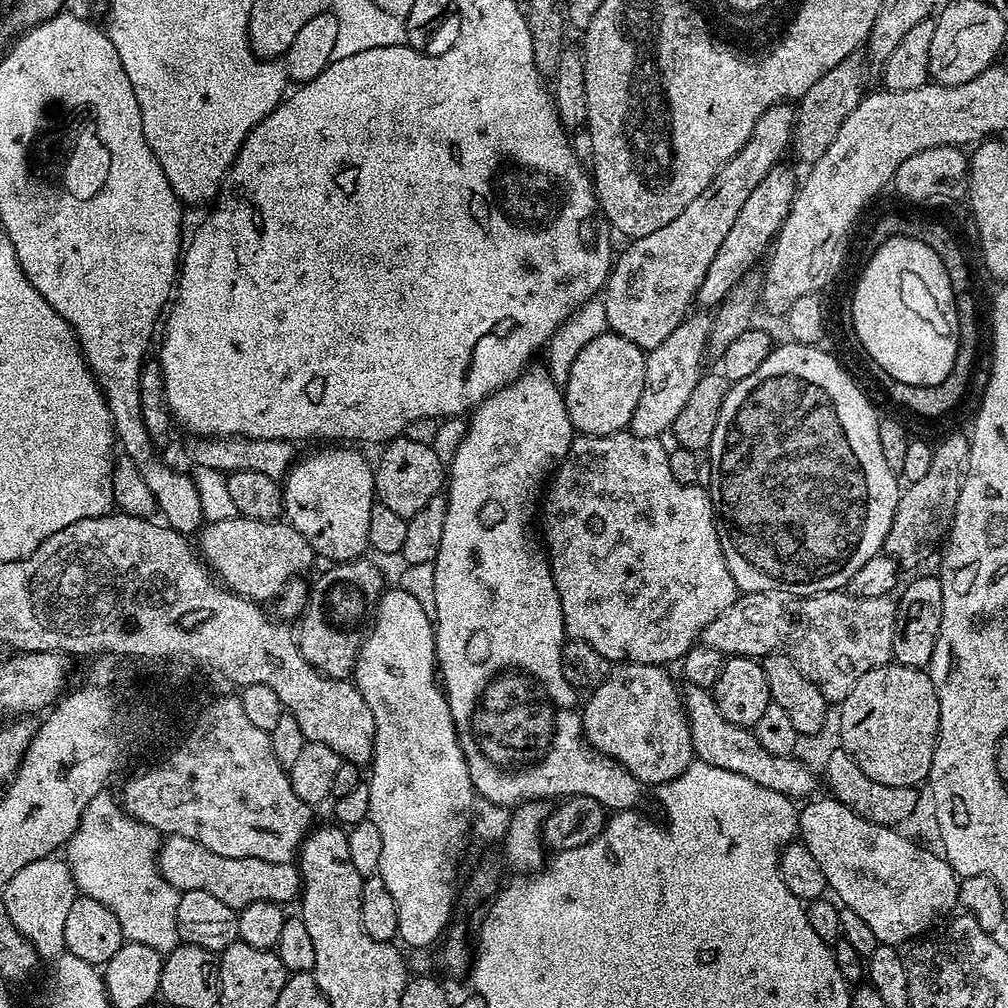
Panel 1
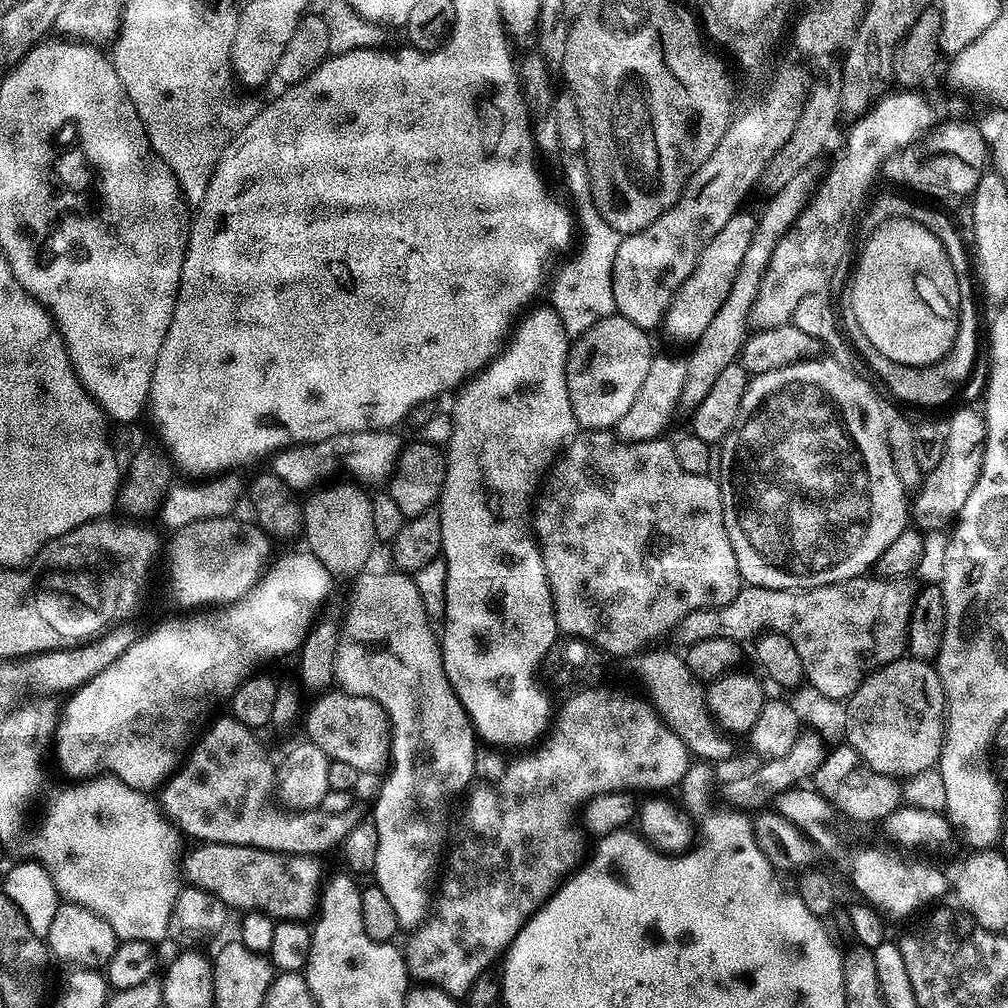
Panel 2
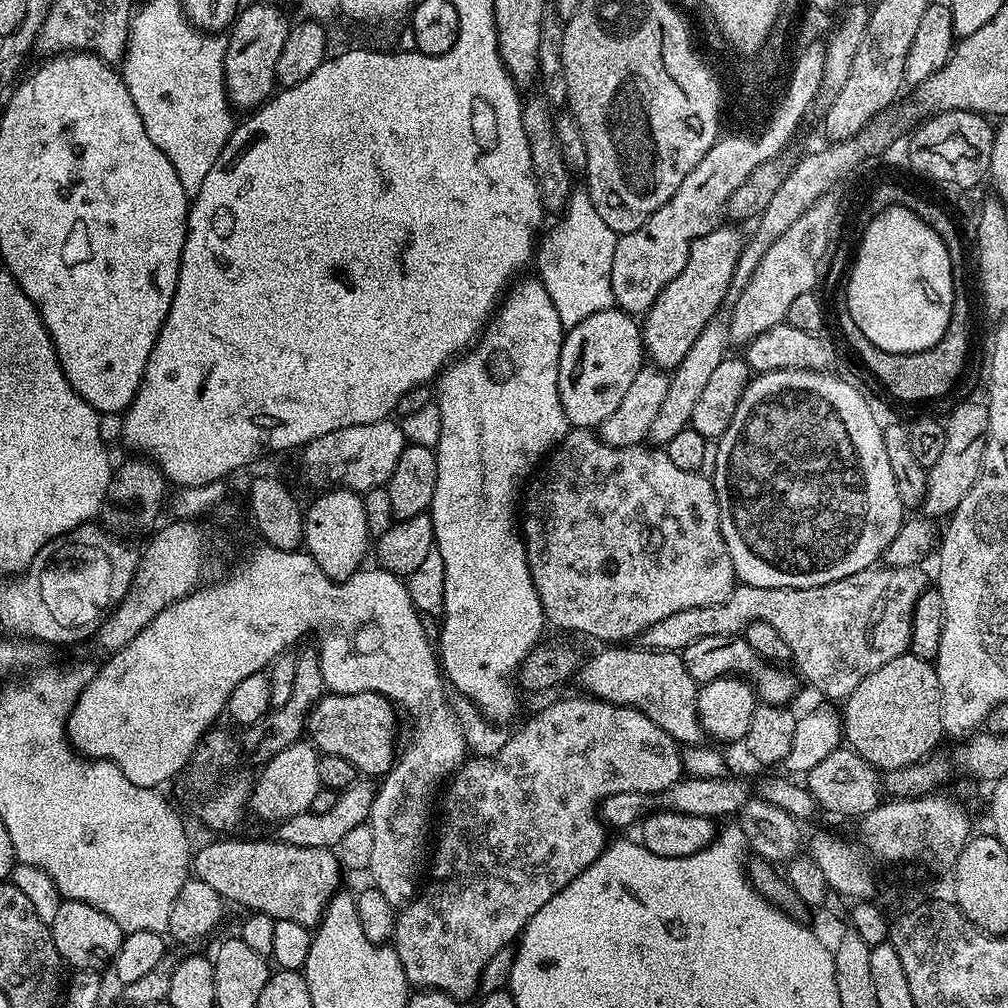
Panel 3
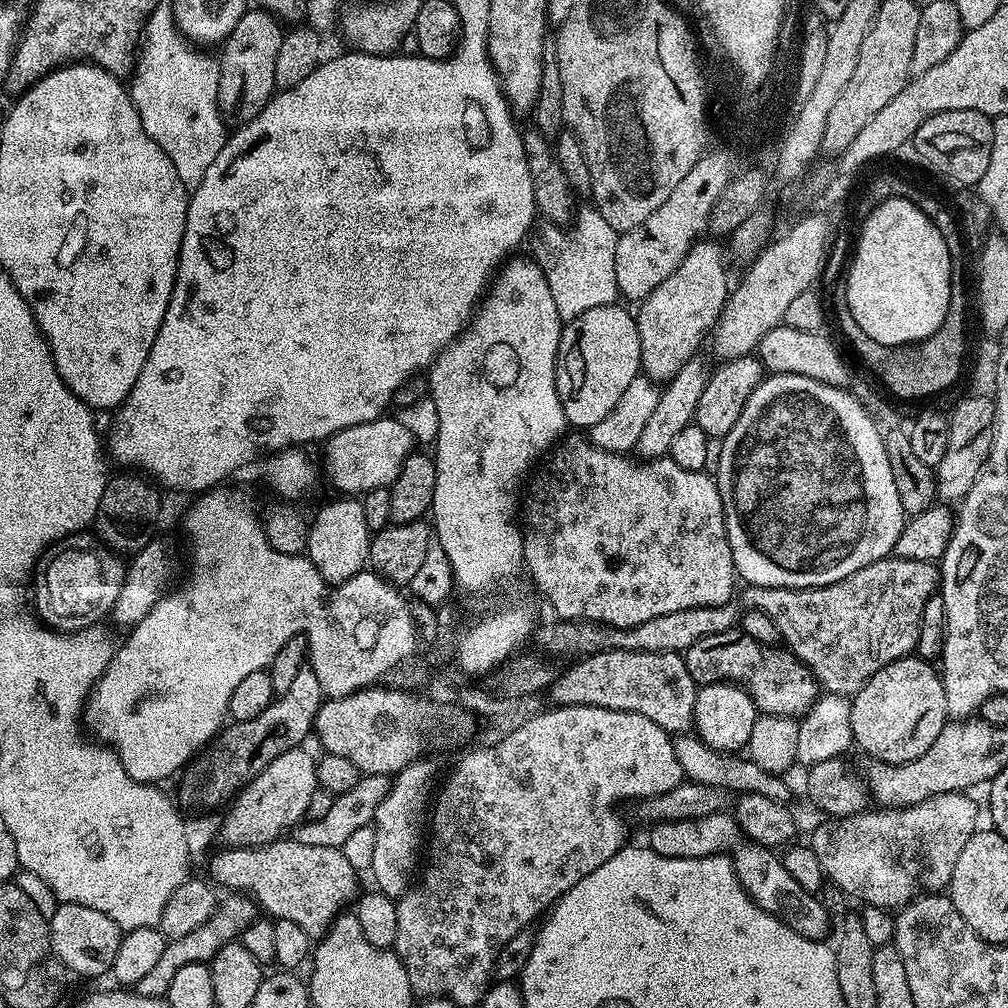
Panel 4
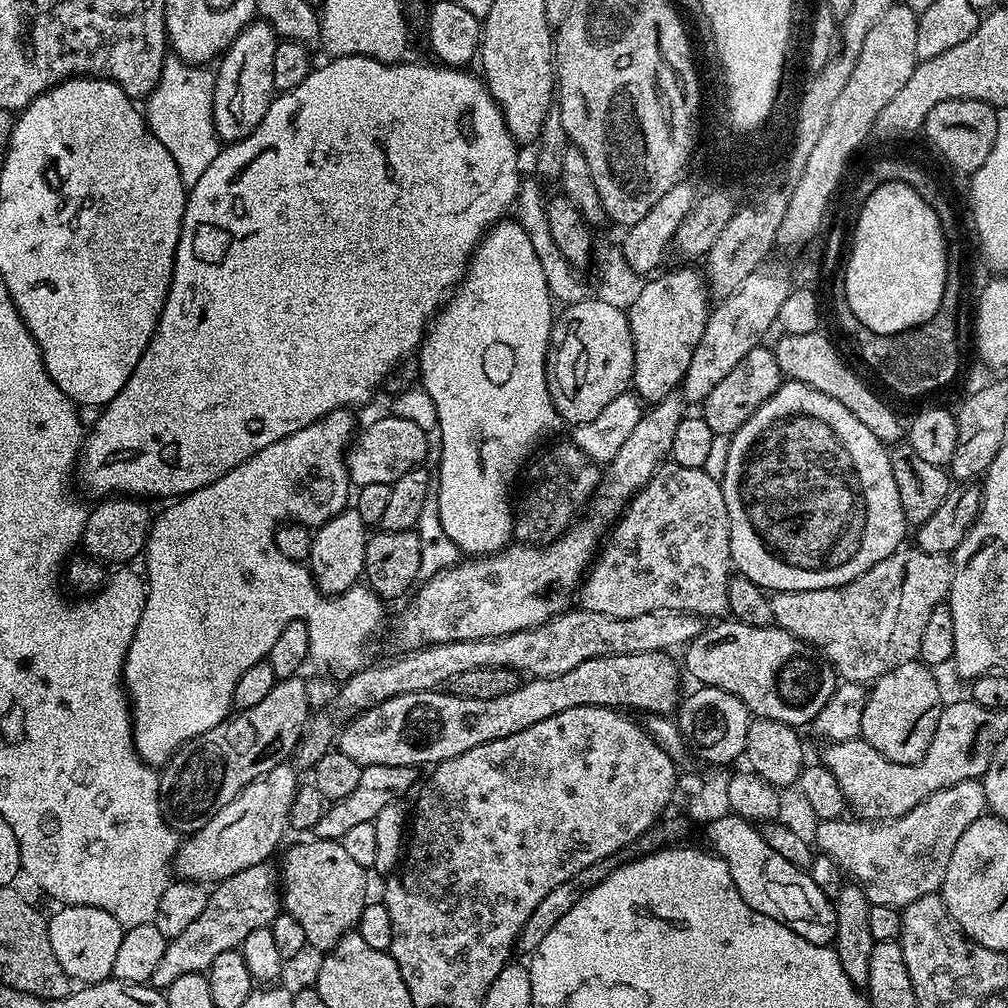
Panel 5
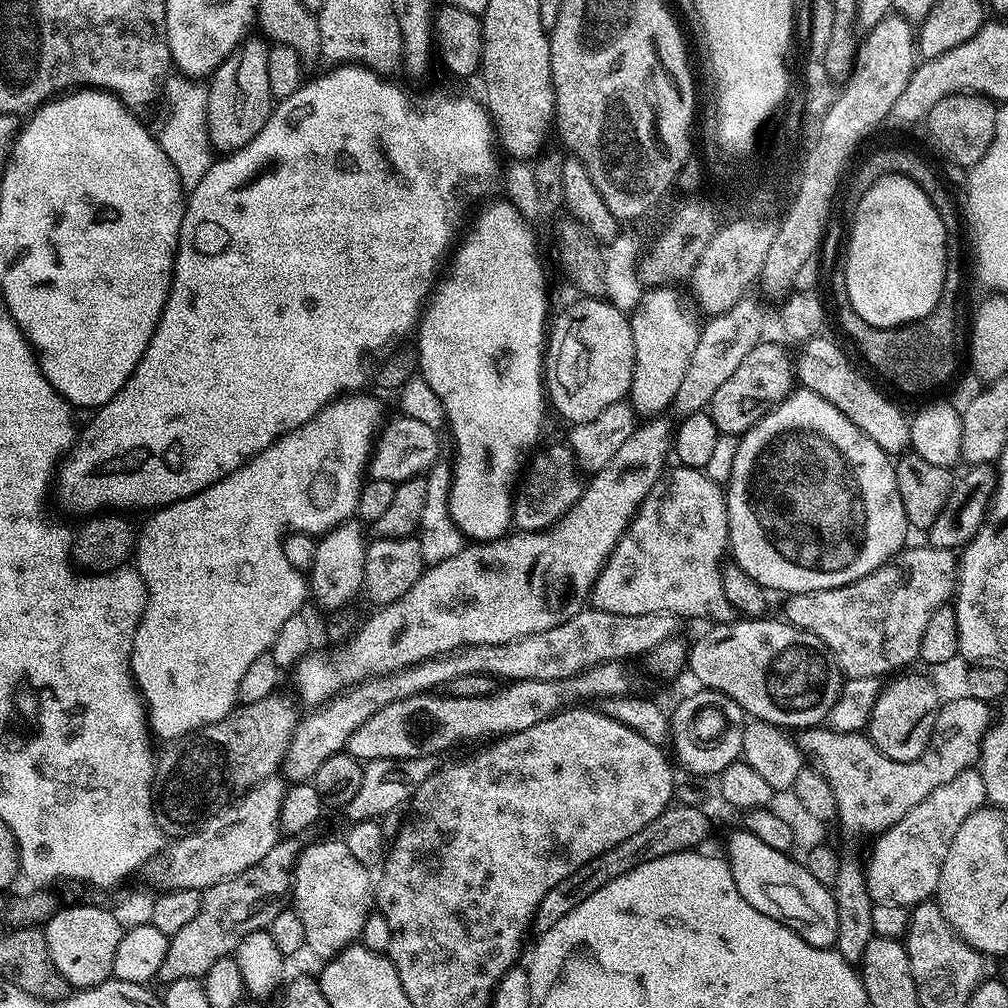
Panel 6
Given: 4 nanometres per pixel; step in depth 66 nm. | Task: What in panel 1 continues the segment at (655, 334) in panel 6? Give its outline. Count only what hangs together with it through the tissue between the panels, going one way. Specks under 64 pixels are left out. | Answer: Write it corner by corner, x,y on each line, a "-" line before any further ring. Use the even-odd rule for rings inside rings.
781,162
774,165
766,174
766,178
762,178
762,182
754,186
754,191
750,194
750,198
746,198
742,210
738,210
738,218
734,218
730,230
726,230
726,238
722,238
722,246
718,254
714,254
714,260
706,270
706,278
702,278
702,286
696,291
697,305
719,305
721,300
725,300
733,293
732,286
739,282
752,262
760,254
762,256
769,251
770,245
780,232
780,227
788,217
798,187
798,176
795,176
786,164

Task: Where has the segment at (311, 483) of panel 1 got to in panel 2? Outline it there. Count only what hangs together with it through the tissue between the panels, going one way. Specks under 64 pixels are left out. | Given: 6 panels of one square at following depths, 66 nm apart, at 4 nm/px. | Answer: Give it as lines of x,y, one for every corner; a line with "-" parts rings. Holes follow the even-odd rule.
347,483
317,487
307,493
308,501
302,504
302,536
308,539
307,551
326,566
328,573
340,576
359,573
376,540
369,493
364,493
367,491
359,483

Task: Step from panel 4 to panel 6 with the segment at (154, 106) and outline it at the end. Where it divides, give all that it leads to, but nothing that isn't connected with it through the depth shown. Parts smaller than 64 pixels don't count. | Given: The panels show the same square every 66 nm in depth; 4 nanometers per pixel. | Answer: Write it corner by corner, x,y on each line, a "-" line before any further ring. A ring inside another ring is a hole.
188,78
176,79
170,84
172,113
158,131
158,139
162,150
166,150
166,158
170,158
174,170
178,170
182,186
185,190
190,190
198,186
202,178
206,178
206,170
210,170
214,159
214,149
208,137
208,90
203,83

